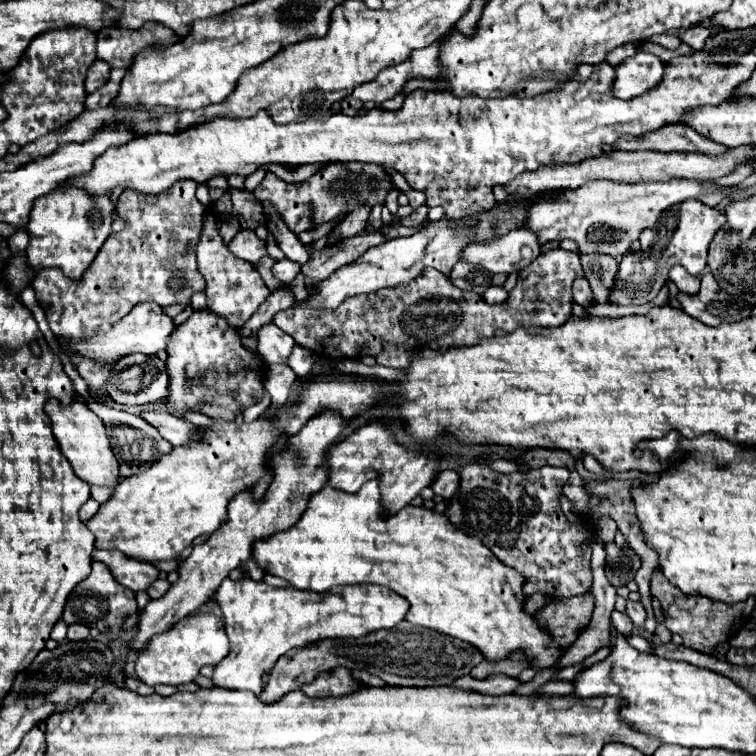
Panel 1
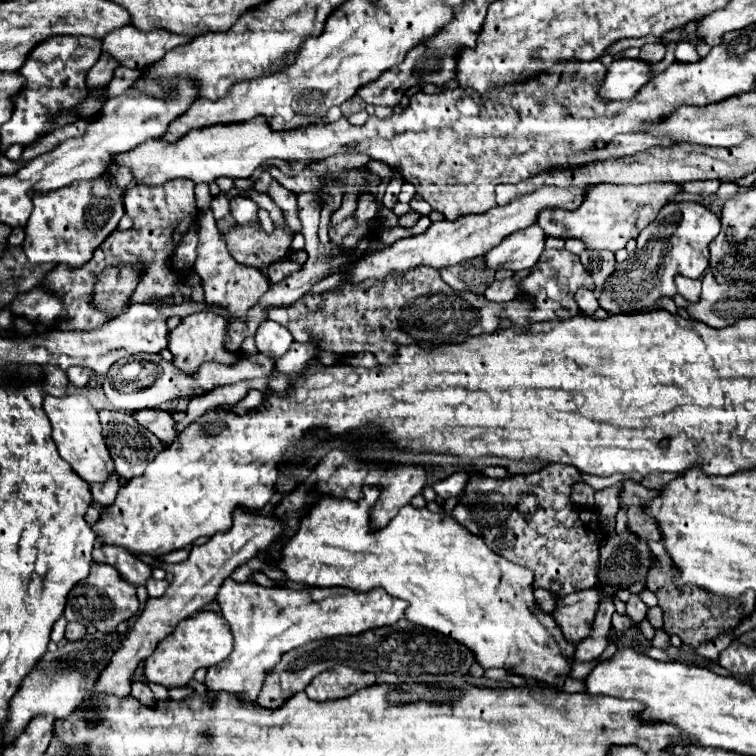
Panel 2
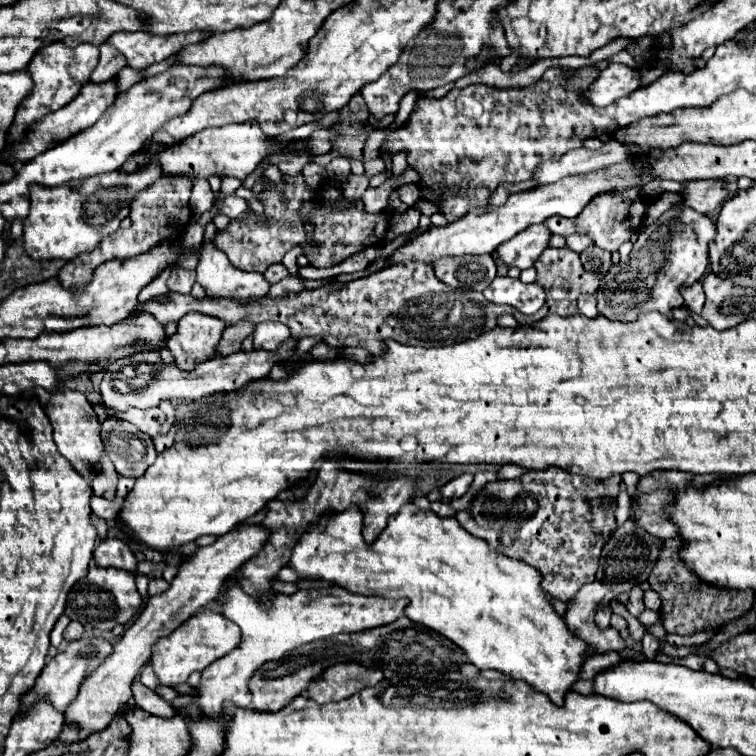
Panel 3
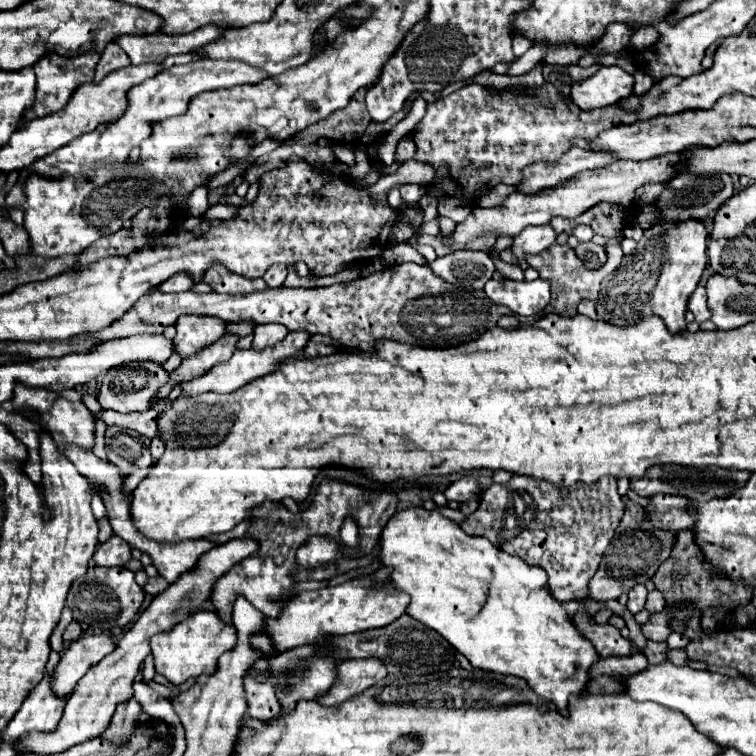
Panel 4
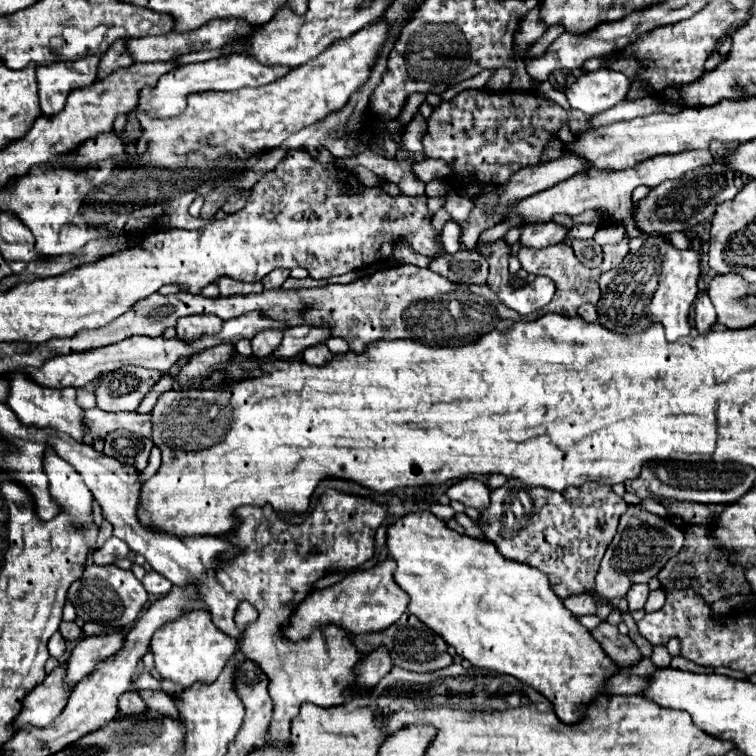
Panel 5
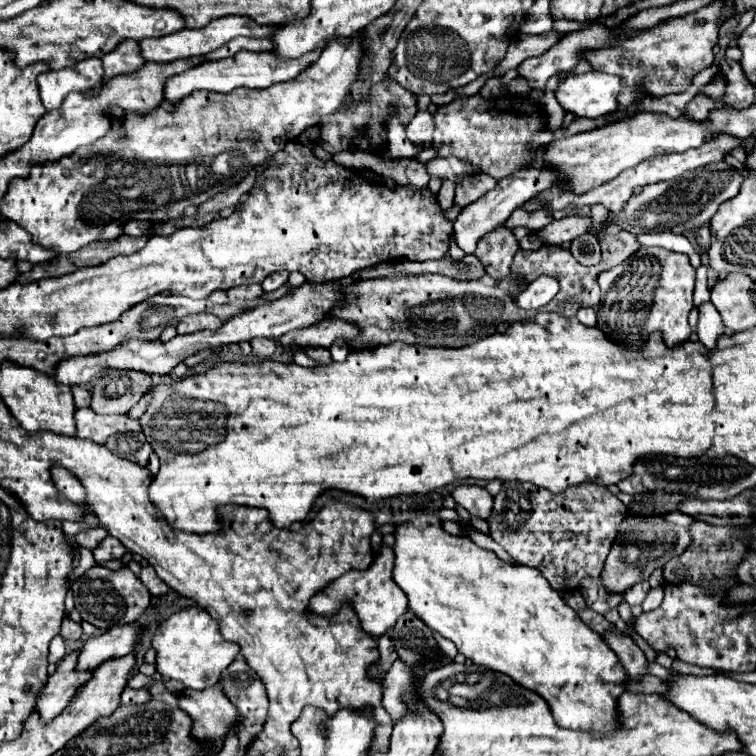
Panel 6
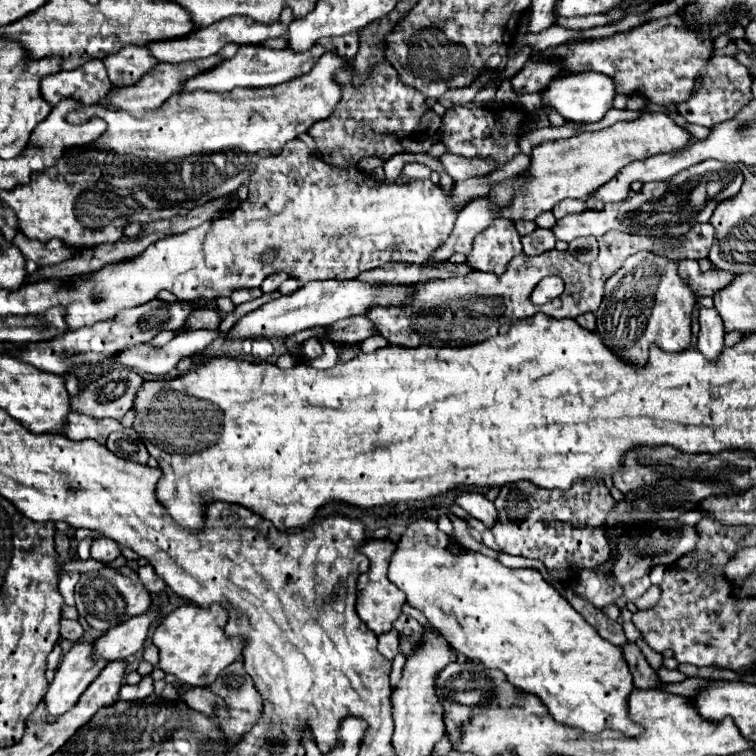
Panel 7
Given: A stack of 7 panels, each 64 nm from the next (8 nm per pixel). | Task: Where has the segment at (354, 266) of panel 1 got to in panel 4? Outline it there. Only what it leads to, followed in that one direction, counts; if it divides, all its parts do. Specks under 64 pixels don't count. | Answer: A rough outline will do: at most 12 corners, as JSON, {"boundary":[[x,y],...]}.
{"boundary":[[678,154],[618,160],[536,194],[474,208],[454,244],[484,232],[516,236],[550,218],[608,202],[680,174]]}

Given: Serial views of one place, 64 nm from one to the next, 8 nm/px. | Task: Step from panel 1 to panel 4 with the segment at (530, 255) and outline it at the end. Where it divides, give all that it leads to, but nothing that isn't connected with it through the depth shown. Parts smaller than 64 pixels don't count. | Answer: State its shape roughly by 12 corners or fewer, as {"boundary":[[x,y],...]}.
{"boundary":[[546,226],[524,228],[514,238],[520,268],[524,256],[538,254],[556,242],[556,230]]}

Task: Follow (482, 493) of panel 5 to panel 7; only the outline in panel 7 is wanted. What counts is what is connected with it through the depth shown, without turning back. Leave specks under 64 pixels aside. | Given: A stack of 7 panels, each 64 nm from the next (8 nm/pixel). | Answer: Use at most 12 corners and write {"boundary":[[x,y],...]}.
{"boundary":[[476,492],[460,494],[456,504],[492,528],[494,504]]}

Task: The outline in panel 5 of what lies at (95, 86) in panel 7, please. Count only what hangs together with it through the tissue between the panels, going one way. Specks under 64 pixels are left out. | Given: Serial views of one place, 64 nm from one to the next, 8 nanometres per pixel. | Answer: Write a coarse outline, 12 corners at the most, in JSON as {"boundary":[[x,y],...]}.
{"boundary":[[98,56],[38,66],[44,116],[96,80]]}

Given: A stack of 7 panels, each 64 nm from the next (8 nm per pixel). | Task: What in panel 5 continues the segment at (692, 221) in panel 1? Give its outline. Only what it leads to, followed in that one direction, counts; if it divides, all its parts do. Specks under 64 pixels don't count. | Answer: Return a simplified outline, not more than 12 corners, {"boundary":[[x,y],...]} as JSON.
{"boundary":[[650,234],[600,276],[598,322],[624,336],[690,334],[698,238]]}

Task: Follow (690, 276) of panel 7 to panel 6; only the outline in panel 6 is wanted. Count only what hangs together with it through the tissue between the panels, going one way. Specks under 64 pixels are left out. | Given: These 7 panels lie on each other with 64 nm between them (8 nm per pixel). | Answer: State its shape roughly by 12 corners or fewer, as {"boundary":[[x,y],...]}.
{"boundary":[[672,232],[639,234],[641,247],[659,246],[685,253],[694,268],[701,255],[683,235]]}

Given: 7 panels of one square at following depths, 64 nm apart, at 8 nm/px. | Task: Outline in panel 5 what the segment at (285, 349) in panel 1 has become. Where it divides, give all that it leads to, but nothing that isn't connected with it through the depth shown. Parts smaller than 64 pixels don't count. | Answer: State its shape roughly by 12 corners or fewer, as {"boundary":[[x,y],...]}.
{"boundary":[[262,330],[252,338],[254,356],[264,360],[280,346],[282,330]]}

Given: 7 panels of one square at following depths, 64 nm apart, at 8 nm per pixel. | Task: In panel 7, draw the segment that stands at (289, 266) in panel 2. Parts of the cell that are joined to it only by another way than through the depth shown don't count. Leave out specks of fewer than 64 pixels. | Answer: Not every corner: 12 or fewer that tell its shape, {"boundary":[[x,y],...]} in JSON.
{"boundary":[[284,272],[272,274],[262,282],[262,292],[270,294],[288,276]]}

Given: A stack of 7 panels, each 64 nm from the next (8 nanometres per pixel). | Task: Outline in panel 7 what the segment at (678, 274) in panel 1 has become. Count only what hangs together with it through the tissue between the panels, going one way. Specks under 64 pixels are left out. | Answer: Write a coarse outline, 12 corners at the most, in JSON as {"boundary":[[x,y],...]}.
{"boundary":[[700,308],[696,346],[706,360],[724,348],[724,324],[714,308]]}

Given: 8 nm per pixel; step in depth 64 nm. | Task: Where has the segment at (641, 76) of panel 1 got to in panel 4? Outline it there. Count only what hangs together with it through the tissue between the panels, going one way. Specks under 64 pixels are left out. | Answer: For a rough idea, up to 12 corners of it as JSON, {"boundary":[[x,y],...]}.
{"boundary":[[604,66],[574,82],[582,110],[612,106],[632,94],[632,74]]}

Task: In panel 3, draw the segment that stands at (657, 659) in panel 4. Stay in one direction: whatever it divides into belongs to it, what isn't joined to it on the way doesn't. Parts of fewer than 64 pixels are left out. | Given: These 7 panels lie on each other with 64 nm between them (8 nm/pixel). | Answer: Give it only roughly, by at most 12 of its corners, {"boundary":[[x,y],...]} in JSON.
{"boundary":[[646,634],[642,652],[648,660],[656,660],[660,642]]}

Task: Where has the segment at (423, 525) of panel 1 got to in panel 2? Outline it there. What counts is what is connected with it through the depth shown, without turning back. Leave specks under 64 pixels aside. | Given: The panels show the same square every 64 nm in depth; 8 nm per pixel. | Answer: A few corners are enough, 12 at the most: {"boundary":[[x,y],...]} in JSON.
{"boundary":[[378,488],[322,496],[276,566],[406,618],[560,690],[576,644],[534,572]]}

